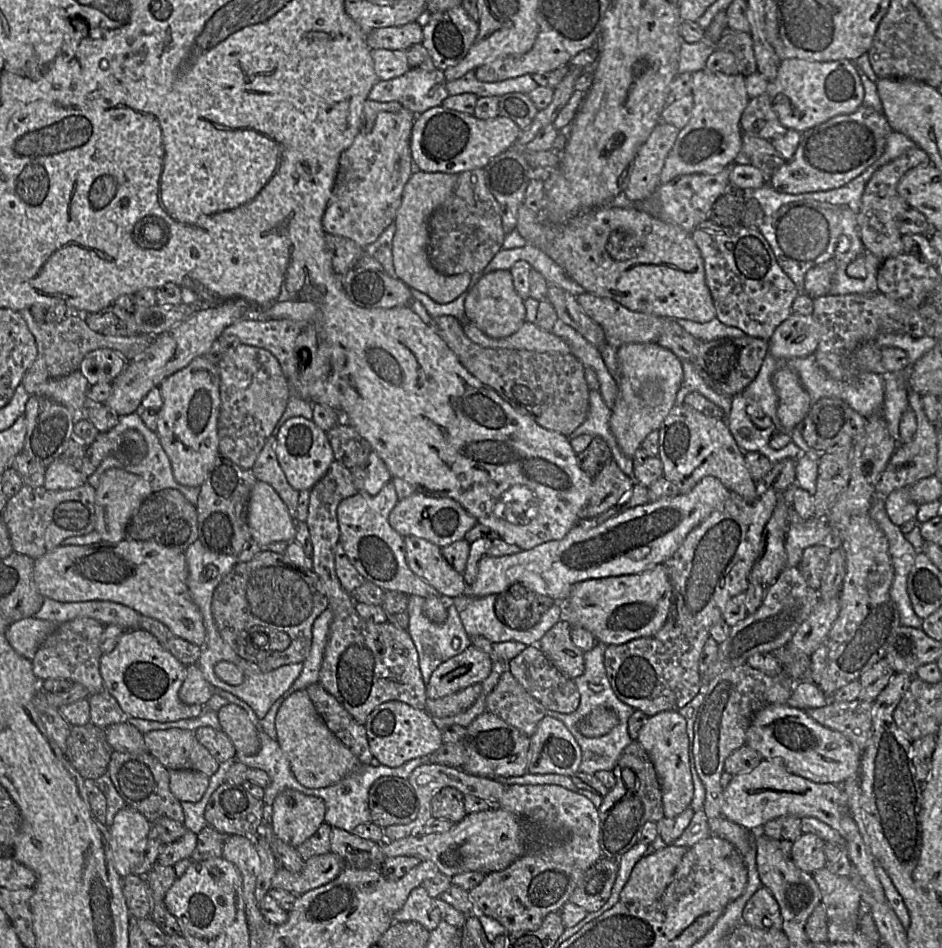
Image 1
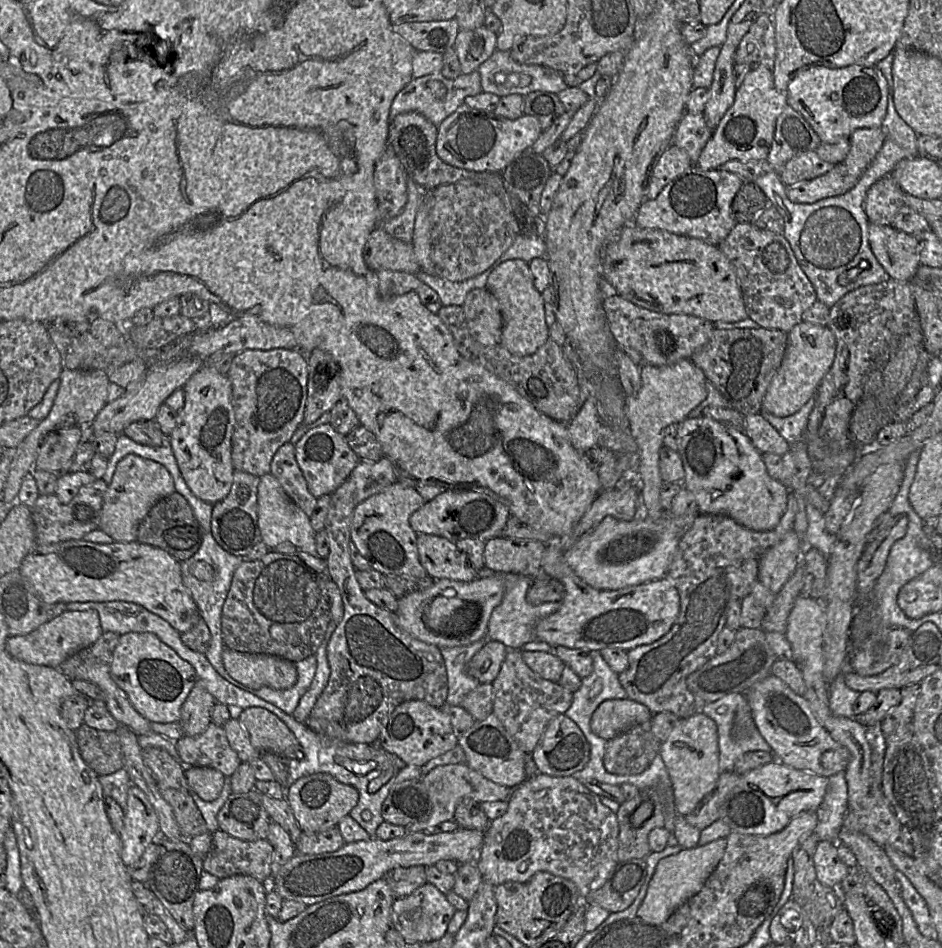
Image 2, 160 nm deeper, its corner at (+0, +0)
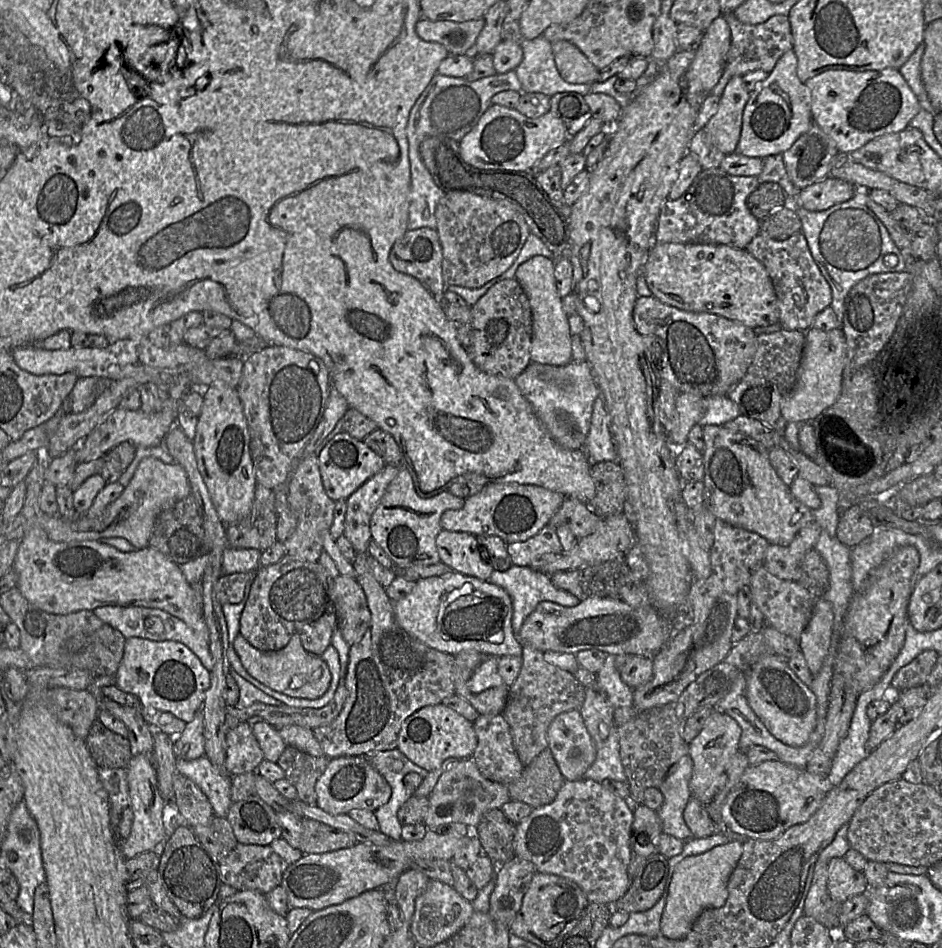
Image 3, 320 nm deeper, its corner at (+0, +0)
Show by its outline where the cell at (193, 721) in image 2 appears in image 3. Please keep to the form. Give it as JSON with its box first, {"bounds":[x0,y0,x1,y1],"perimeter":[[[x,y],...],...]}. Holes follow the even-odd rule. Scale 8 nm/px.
{"bounds":[174,710,205,759],"perimeter":[[[197,710],[184,730],[174,736],[174,751],[177,758],[196,759],[205,754],[204,721],[200,710]]]}

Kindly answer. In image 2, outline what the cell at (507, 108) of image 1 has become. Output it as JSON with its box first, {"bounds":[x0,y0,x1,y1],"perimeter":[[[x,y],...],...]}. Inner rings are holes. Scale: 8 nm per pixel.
{"bounds":[524,91,566,130],"perimeter":[[[535,91],[524,96],[524,115],[535,117],[543,130],[553,121],[566,112],[566,108],[557,94],[545,91]]]}

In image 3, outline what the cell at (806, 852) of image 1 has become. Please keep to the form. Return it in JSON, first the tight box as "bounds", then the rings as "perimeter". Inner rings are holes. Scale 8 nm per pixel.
{"bounds":[827,857,869,903],"perimeter":[[[834,857],[827,863],[827,889],[831,898],[844,903],[848,898],[864,894],[869,889],[862,872],[855,870],[843,857]]]}

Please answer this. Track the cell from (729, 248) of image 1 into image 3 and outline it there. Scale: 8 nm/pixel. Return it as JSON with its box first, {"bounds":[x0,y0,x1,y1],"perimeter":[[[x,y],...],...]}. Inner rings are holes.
{"bounds":[745,232,832,332],"perimeter":[[[799,232],[785,240],[775,240],[759,233],[745,248],[765,267],[775,290],[780,310],[779,324],[786,330],[801,330],[806,332],[812,327],[815,316],[832,302],[832,290],[817,266],[805,236]]]}

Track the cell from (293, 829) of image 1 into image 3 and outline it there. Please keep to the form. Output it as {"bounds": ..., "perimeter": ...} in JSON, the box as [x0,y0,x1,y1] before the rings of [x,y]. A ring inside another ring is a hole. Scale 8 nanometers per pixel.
{"bounds":[316,756,392,815],"perimeter":[[[363,756],[331,759],[316,782],[316,805],[333,815],[349,814],[355,809],[375,810],[391,798],[392,789],[384,777]]]}

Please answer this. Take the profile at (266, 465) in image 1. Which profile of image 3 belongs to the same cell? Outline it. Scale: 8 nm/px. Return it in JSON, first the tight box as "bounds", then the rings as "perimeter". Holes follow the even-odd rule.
{"bounds":[284,454,335,562],"perimeter":[[[310,454],[297,461],[287,483],[288,503],[295,516],[295,528],[284,542],[286,555],[318,562],[324,552],[324,538],[329,534],[333,523],[335,501],[325,492],[317,455]]]}

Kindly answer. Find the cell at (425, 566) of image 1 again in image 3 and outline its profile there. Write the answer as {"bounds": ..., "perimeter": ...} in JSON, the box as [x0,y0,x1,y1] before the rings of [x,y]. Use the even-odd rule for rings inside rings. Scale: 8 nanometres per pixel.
{"bounds":[436,530,494,581],"perimeter":[[[442,530],[436,538],[436,547],[440,561],[448,565],[454,572],[487,581],[494,571],[488,561],[486,549],[479,546],[477,538],[473,534]]]}

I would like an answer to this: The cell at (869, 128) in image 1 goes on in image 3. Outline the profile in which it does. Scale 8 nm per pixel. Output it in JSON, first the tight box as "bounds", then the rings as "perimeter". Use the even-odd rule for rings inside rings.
{"bounds":[798,177,855,211],"perimeter":[[[828,177],[800,190],[798,205],[810,211],[823,211],[853,197],[855,186],[839,178]]]}

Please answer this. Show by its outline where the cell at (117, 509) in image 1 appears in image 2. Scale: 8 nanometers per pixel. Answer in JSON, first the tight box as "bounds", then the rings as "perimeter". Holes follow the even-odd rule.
{"bounds":[98,454,176,542],"perimeter":[[[136,454],[126,455],[117,463],[104,494],[98,528],[115,542],[136,541],[139,523],[150,508],[158,500],[174,492],[176,491],[173,478],[165,466]]]}

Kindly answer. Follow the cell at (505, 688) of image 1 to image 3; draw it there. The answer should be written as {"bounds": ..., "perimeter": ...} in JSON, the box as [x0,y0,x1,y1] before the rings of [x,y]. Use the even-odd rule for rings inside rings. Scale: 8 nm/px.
{"bounds":[502,644,586,766],"perimeter":[[[524,644],[522,668],[517,679],[509,686],[508,698],[502,712],[509,724],[513,744],[524,766],[548,748],[547,731],[554,718],[570,710],[580,709],[585,699],[586,687],[572,672],[548,663],[543,652]]]}

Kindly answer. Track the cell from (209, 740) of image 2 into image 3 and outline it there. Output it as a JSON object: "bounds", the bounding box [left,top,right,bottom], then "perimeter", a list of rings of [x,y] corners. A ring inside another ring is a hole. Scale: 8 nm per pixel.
{"bounds":[224,722,264,776],"perimeter":[[[242,722],[226,732],[225,747],[224,769],[232,776],[256,772],[258,765],[264,760],[249,722]]]}

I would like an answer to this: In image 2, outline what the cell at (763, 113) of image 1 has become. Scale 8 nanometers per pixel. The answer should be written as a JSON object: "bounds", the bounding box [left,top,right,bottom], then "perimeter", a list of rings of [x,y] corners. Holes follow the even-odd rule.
{"bounds":[767,105,821,174],"perimeter":[[[787,105],[776,120],[767,167],[778,174],[787,161],[801,153],[816,151],[821,143],[820,137],[807,120]]]}

